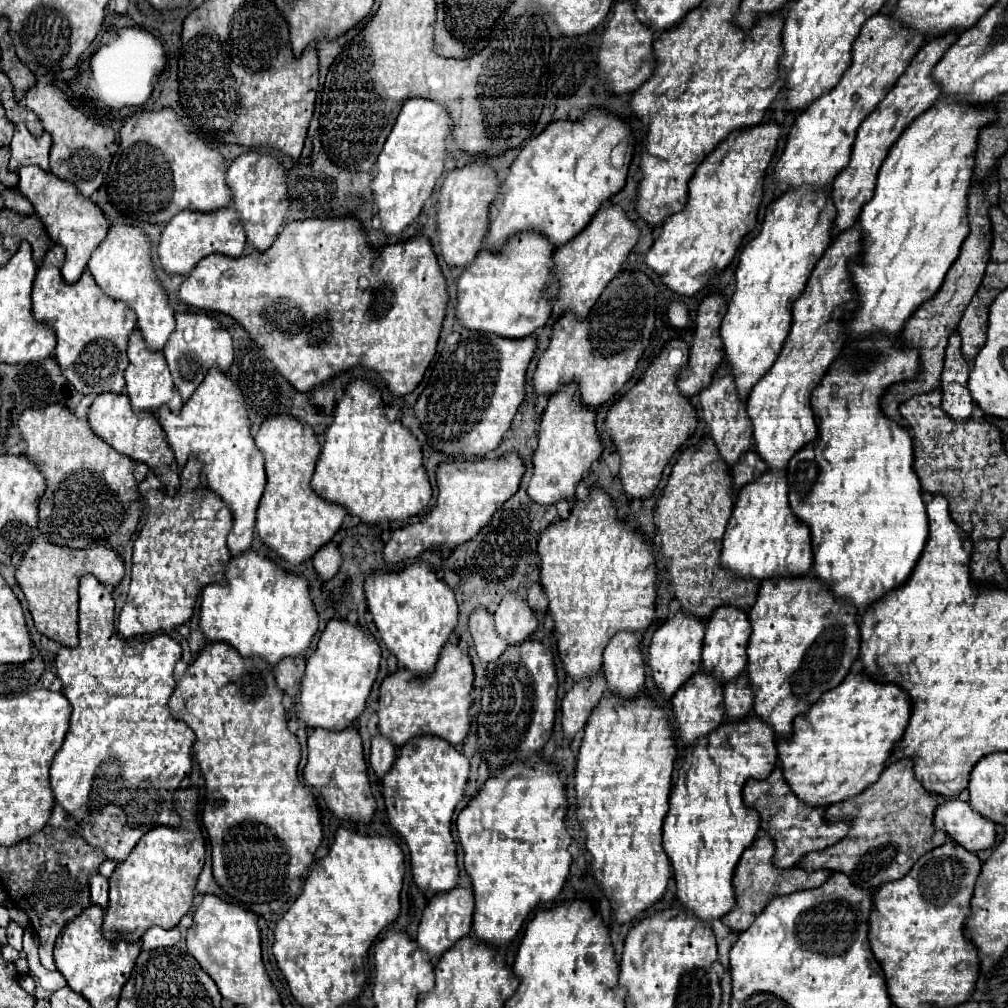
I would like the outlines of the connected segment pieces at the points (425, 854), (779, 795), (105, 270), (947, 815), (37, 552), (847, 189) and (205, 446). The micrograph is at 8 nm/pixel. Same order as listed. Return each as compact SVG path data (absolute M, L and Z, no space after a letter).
M419 736L419 738L413 738L411 742L407 742L399 750L399 756L397 756L393 768L383 778L383 798L385 798L385 806L387 806L387 818L389 818L391 826L405 838L405 842L409 846L409 854L411 854L413 880L427 898L431 898L433 894L439 894L439 892L453 890L457 884L459 870L457 870L455 844L451 838L451 818L453 818L453 810L455 810L457 802L463 798L467 778L469 778L469 760L455 746L451 746L449 742L435 738L435 736Z
M775 768L765 780L749 780L743 788L743 800L759 812L761 828L775 840L775 866L779 868L793 868L805 854L837 844L851 826L847 820L829 822L825 818L825 806L813 808L797 798L785 782L781 768Z
M113 222L107 238L93 252L87 270L93 274L97 286L101 286L109 298L129 304L129 308L137 314L137 328L141 330L147 348L161 352L175 330L175 316L167 304L167 294L153 272L149 238L131 224Z
M949 798L939 804L935 810L935 826L971 852L979 852L995 844L995 822L975 814L971 804L961 798Z
M37 538L29 550L25 552L21 564L17 566L15 578L19 588L25 594L25 600L29 604L29 612L33 616L35 628L45 634L47 638L67 646L75 648L79 644L77 638L77 588L79 580L85 574L93 574L99 578L99 582L113 590L119 586L121 578L125 576L125 566L117 552L109 546L95 546L95 548L85 548L85 550L69 550L69 548L59 548L47 538Z
M951 32L949 36L941 36L931 42L925 42L921 46L921 50L915 54L915 58L911 60L911 64L907 66L907 70L897 80L897 84L891 88L887 98L861 122L855 144L853 144L851 160L849 160L847 168L841 170L841 174L837 174L837 178L833 182L833 192L831 192L831 200L835 206L835 220L833 220L833 230L831 230L833 238L837 238L837 234L845 232L847 228L851 228L857 222L861 206L865 202L869 202L869 198L873 196L877 172L879 172L889 148L897 142L897 138L903 134L903 130L917 116L921 116L925 110L929 110L935 104L935 100L939 98L939 90L931 78L931 70L939 62L941 54L945 54L949 44L953 44L955 40L957 40L957 34Z
M211 368L201 386L189 398L189 402L183 404L181 412L173 414L165 406L159 410L159 424L175 454L177 466L183 468L185 458L195 454L197 460L203 462L199 490L205 488L217 494L231 510L233 528L227 538L229 552L233 556L247 552L253 542L255 510L265 490L265 468L263 456L257 450L249 432L249 418L241 390L221 370Z

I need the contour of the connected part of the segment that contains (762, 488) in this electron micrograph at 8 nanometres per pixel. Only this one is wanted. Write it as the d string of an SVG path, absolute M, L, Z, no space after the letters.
M767 470L759 480L745 484L737 494L737 502L723 536L721 566L741 578L769 580L773 576L805 576L813 564L809 528L789 510L785 472Z

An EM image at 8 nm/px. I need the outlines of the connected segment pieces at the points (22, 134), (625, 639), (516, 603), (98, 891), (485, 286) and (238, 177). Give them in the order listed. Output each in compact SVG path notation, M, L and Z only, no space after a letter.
M25 124L15 126L15 134L11 140L11 160L9 160L9 172L17 172L21 166L35 164L41 170L49 170L49 148L51 148L51 136L43 132L43 136L33 138Z
M617 634L603 652L603 676L607 690L619 698L637 698L645 682L643 654L633 634Z
M507 594L495 612L497 634L509 646L515 646L529 640L535 628L537 628L537 620L533 610L527 606L527 602L517 598L515 594Z
M95 874L89 878L91 886L91 904L101 906L103 910L107 908L107 890L109 890L109 880L103 878L101 874Z
M523 232L511 238L505 250L497 254L481 250L457 280L455 316L459 324L467 330L511 340L527 338L537 328L543 328L551 316L551 306L545 296L547 286L553 286L551 254L553 246L535 232Z
M247 152L235 158L227 170L227 186L233 194L233 208L239 214L239 222L245 228L247 244L253 250L265 252L277 238L285 212L289 208L287 204L287 178L283 172L283 166L269 154L259 152Z

